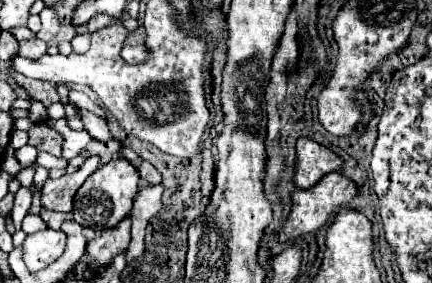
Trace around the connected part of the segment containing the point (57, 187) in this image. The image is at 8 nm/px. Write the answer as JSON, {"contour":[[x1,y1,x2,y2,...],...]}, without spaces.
{"contour":[[92,156,74,173,58,179,48,179,42,189,42,205,50,211,70,213,74,208,76,191,99,168,100,157]]}

